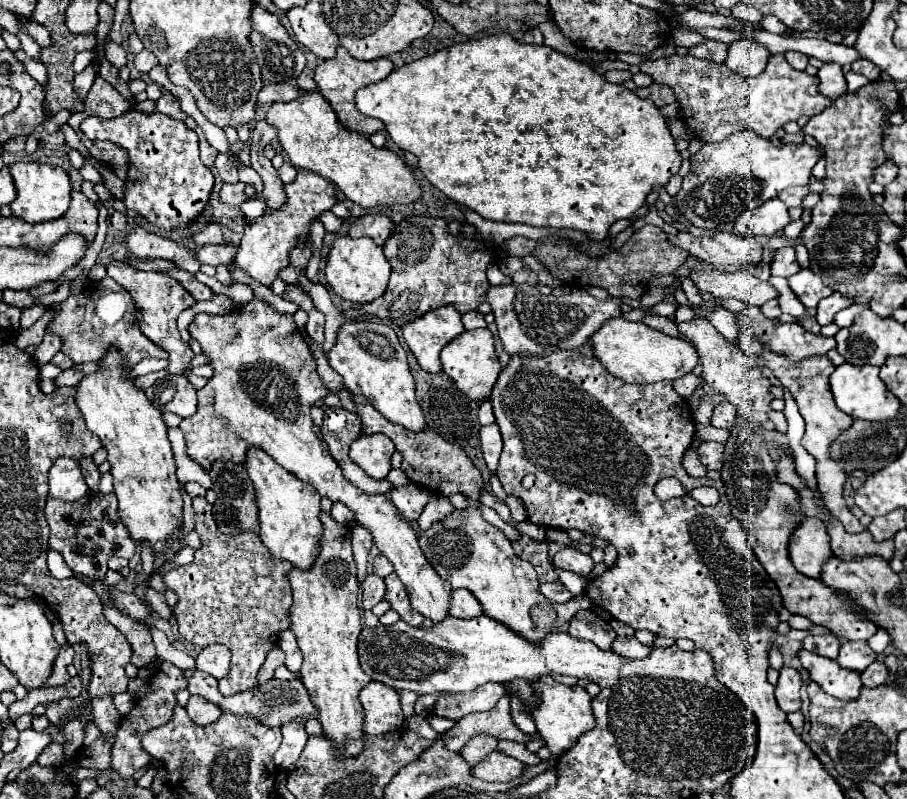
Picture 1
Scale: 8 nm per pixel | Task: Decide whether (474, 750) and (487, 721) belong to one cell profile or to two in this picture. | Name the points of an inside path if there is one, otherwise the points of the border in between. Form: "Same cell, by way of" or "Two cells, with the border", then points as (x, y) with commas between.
Two cells, with the border (461, 752), (464, 749), (464, 746), (474, 736), (480, 734), (487, 734), (493, 736), (494, 738), (497, 738), (499, 741)

